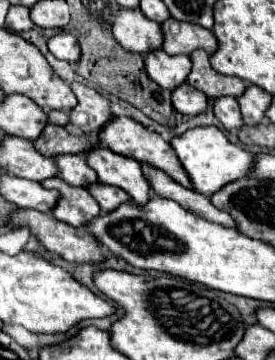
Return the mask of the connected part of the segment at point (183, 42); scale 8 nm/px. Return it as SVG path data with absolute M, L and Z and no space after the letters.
M167 18L161 24L161 30L163 30L161 48L167 54L191 54L197 48L203 48L207 54L213 54L217 50L217 38L213 36L211 30L203 26Z

